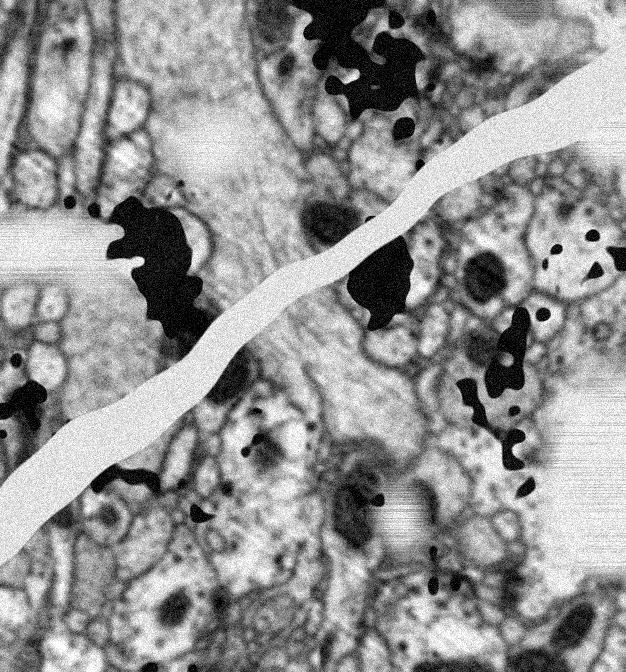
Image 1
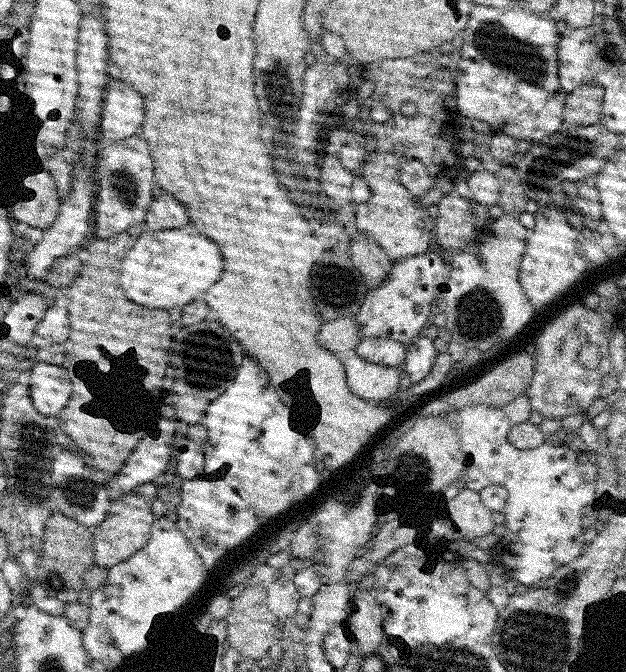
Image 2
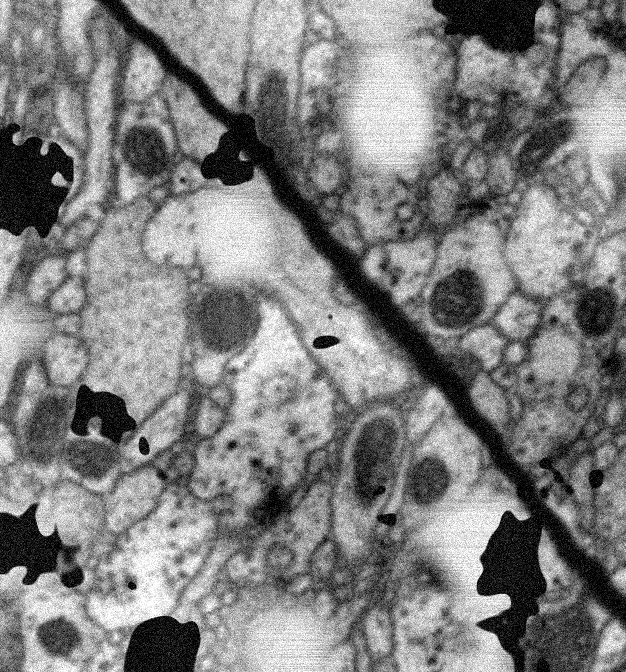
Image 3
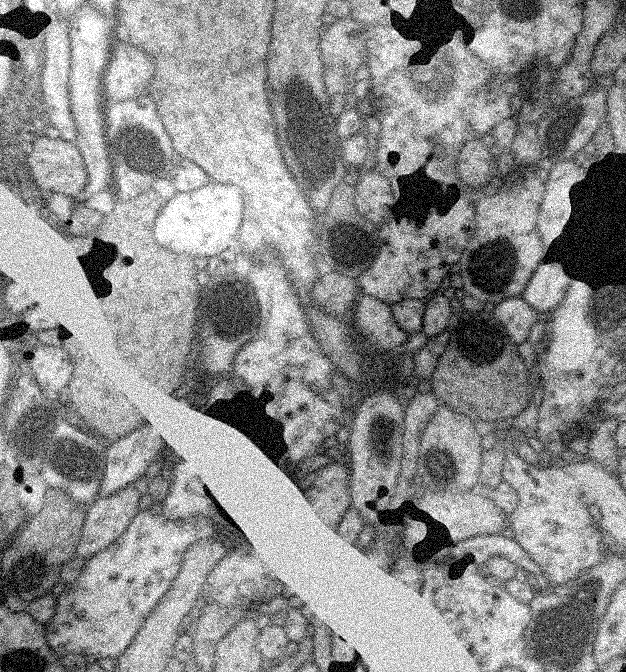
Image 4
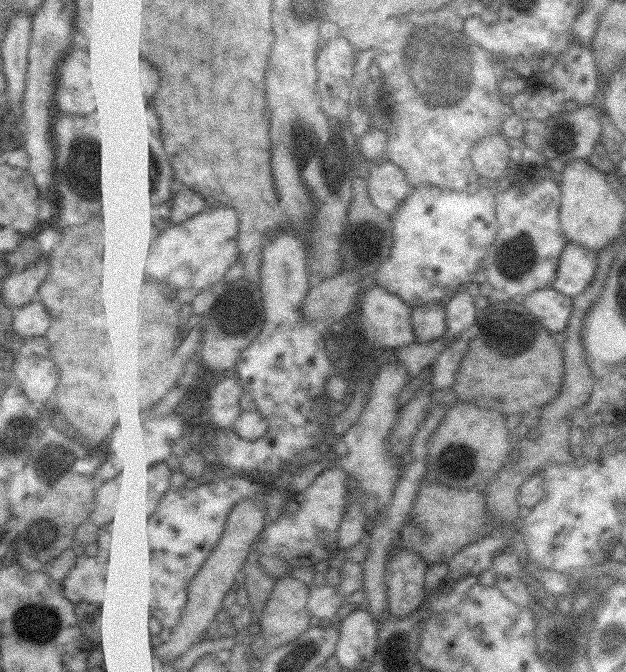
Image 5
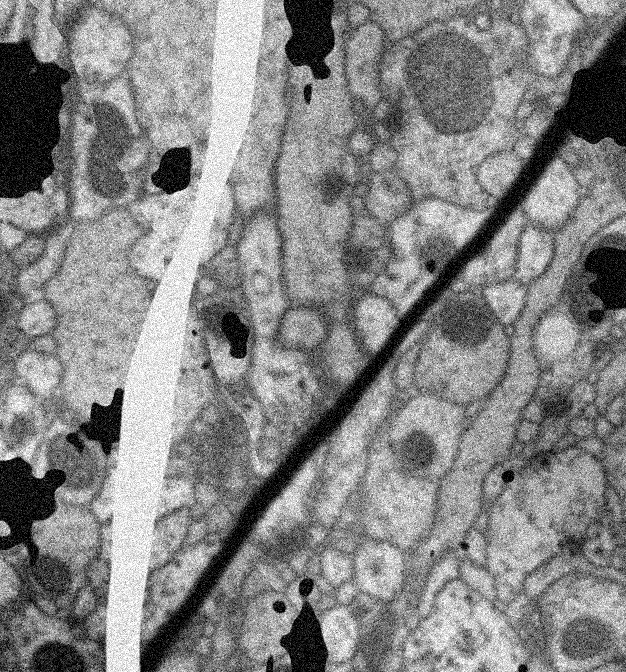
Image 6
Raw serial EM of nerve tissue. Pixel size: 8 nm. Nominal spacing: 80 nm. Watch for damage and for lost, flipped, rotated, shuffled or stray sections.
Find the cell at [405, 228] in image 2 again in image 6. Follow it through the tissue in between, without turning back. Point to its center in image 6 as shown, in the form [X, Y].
[455, 90]

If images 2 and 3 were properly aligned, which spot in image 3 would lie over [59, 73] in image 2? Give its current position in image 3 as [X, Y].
[86, 43]

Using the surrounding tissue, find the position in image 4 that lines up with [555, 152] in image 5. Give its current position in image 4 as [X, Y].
[544, 153]

